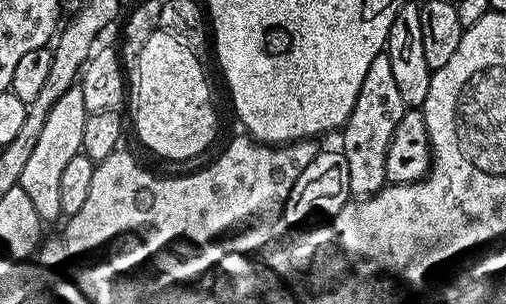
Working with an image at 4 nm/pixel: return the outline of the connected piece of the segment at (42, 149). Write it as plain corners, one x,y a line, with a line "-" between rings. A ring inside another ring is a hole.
81,87
66,90
49,111
44,127
41,128
40,139
37,140
36,147
33,148
32,155
24,166
23,174
19,177
18,184
22,185
32,199
33,206
39,211
43,222
50,223
57,217
63,216
60,205
60,178
68,159
82,152
84,123
87,116
88,111
84,107
84,91

